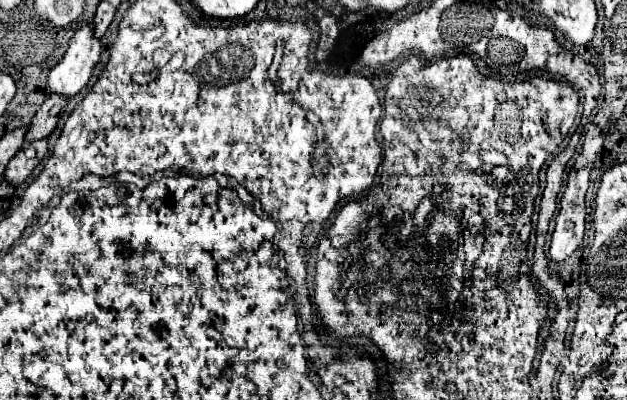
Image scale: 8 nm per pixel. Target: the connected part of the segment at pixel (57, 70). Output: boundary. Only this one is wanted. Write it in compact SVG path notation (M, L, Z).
M80 27L72 37L64 59L50 71L50 89L66 97L74 97L76 93L80 93L88 85L94 67L100 63L100 55L102 41L96 39L94 27Z

